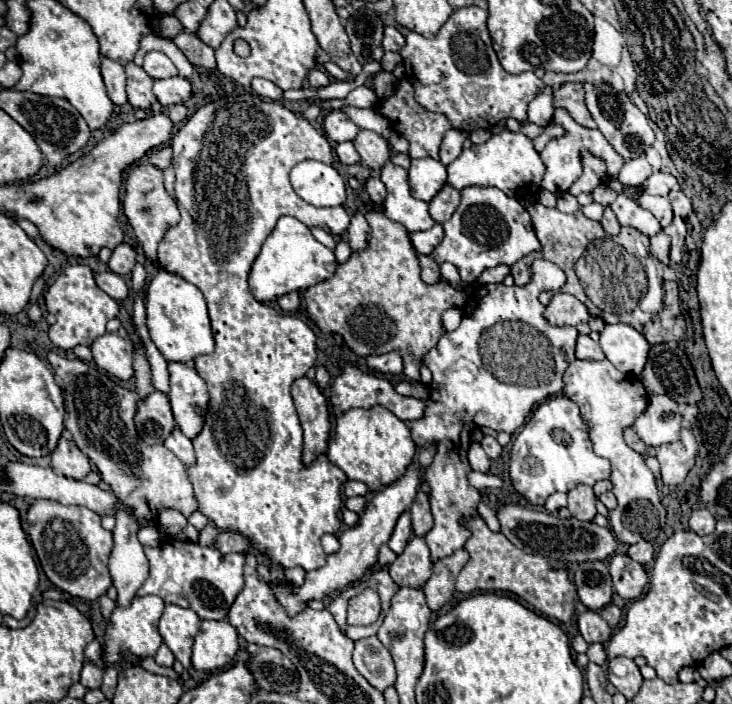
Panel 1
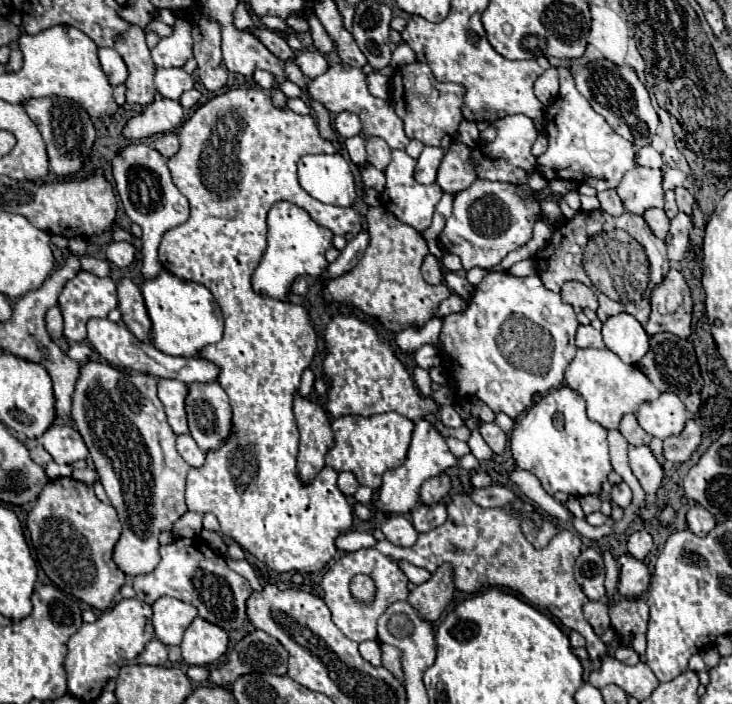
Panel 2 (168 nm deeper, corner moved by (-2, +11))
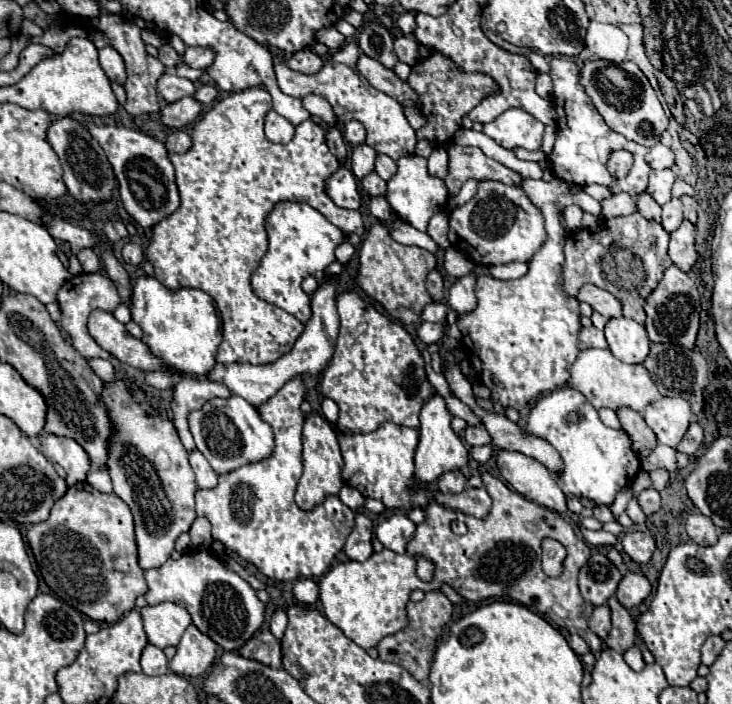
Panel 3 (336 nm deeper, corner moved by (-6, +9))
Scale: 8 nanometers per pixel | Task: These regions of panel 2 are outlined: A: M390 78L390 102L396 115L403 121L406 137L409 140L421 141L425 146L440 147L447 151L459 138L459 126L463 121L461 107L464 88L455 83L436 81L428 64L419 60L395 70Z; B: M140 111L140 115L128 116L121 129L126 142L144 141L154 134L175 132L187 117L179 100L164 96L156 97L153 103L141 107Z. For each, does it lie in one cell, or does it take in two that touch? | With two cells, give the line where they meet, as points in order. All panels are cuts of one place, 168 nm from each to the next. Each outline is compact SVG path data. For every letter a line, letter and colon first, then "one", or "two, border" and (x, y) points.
A: one
B: one

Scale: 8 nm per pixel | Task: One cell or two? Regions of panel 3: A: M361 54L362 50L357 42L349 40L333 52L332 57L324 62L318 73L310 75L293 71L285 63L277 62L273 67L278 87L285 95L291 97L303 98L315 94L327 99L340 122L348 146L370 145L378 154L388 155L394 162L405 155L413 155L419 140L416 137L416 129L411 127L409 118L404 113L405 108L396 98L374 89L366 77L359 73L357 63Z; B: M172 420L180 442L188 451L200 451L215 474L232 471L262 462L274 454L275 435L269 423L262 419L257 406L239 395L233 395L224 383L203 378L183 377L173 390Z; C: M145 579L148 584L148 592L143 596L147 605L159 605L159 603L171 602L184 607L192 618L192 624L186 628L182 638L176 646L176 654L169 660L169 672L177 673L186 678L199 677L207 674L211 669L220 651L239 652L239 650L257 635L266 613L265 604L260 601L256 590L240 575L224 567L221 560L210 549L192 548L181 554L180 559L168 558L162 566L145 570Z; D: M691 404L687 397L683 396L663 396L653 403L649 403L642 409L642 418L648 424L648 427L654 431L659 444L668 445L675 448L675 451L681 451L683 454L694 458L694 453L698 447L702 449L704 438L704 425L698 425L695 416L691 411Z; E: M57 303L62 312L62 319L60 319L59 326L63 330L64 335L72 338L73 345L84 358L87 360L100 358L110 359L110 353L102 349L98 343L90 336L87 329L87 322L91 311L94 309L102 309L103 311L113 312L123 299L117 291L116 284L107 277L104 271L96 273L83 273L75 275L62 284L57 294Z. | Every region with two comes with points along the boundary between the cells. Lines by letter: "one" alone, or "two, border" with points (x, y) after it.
A: two, border (341, 125), (350, 119), (357, 120), (365, 129), (365, 143)
B: two, border (232, 395), (227, 398), (214, 397), (186, 416), (187, 429), (196, 449)
C: two, border (192, 624), (205, 634), (220, 650)
D: two, border (694, 419), (687, 426), (675, 448)
E: one

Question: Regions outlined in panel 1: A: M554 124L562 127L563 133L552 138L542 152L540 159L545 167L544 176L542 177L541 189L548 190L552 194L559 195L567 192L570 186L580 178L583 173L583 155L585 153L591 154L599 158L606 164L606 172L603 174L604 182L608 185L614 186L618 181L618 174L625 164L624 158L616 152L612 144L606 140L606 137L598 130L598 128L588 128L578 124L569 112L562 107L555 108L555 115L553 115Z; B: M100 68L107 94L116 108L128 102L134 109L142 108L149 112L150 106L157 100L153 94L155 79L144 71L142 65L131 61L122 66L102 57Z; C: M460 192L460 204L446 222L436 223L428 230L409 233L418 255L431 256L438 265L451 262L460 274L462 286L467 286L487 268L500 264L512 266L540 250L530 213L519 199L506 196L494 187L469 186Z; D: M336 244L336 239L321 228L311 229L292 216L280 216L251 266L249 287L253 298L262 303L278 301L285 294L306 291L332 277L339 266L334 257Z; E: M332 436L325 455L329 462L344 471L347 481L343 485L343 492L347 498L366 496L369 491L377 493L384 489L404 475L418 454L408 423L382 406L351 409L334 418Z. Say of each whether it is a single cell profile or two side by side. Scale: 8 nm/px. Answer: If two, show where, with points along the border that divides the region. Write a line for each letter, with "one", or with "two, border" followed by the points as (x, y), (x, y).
A: one
B: two, border (125, 66), (125, 91), (128, 101)
C: two, border (443, 224), (443, 237), (431, 252), (431, 255)
D: two, border (311, 229), (311, 233), (333, 251)
E: two, border (347, 480), (356, 479), (361, 481), (368, 491)

